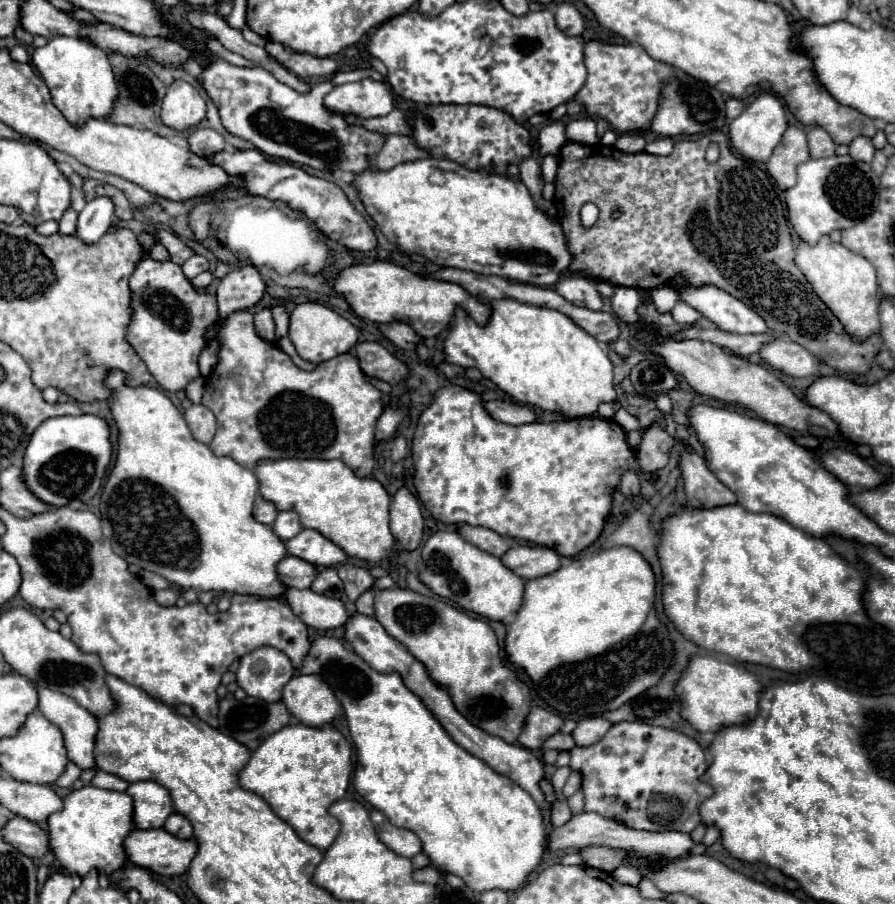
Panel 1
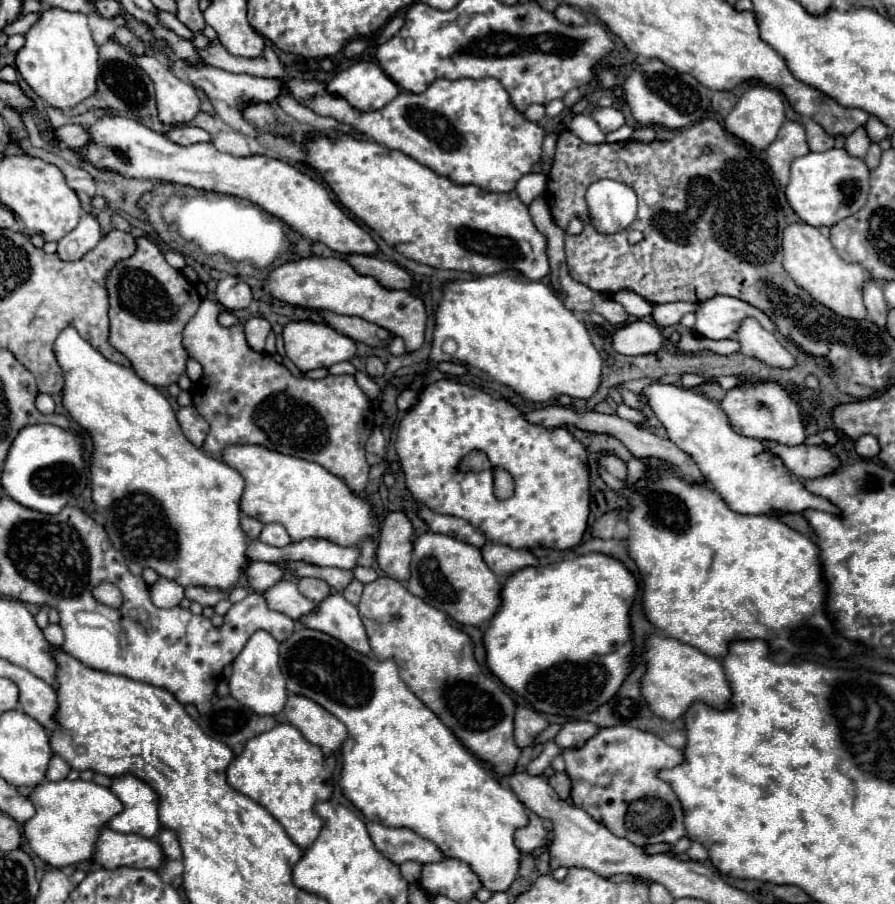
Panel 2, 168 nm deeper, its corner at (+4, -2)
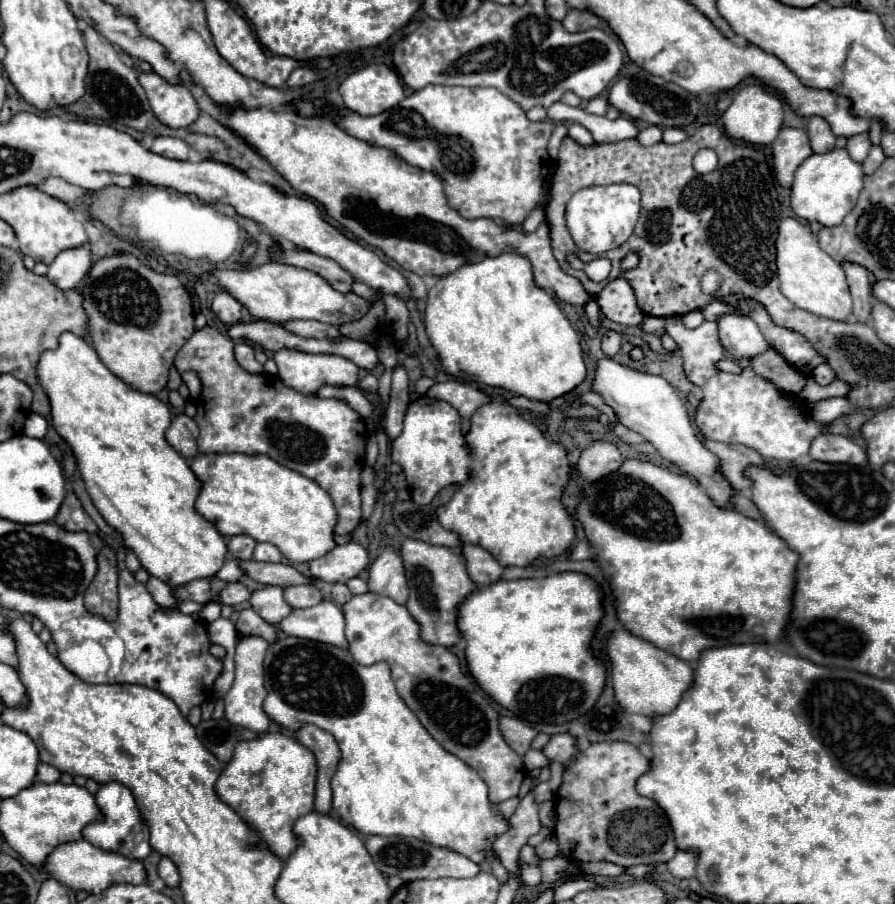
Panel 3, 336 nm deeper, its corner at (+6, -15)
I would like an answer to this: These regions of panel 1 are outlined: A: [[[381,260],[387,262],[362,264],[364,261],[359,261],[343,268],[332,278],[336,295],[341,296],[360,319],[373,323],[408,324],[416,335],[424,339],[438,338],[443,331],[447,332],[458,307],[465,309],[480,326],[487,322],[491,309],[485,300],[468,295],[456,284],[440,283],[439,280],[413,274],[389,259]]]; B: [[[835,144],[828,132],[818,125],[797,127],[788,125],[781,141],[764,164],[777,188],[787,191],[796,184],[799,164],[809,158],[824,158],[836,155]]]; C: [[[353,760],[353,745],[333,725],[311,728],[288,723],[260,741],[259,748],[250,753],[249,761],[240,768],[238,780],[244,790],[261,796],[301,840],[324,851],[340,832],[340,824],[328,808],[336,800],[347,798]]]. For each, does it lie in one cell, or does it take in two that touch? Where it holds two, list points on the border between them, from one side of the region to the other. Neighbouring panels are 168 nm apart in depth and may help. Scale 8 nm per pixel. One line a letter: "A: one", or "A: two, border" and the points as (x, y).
A: one
B: two, border (805, 128), (807, 143), (810, 157)
C: one

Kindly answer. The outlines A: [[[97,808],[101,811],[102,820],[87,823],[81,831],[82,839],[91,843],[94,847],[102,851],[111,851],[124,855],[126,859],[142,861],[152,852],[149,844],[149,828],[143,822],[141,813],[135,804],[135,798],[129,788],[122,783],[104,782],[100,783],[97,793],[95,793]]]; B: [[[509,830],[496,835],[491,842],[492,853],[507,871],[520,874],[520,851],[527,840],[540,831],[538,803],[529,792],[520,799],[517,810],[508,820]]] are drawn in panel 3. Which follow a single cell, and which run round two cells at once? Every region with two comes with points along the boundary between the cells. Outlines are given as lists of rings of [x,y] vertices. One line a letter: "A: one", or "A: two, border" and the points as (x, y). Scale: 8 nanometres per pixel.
A: one
B: one

